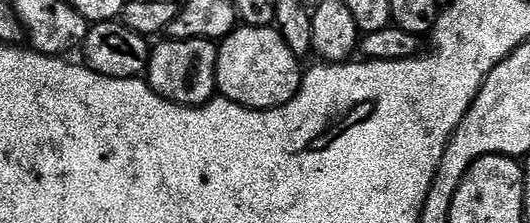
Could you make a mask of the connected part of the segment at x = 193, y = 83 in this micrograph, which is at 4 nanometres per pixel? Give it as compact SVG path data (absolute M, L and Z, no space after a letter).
M194 37L184 41L163 39L151 50L151 62L147 65L145 80L151 90L178 105L204 105L216 96L217 55L219 46L206 37Z

